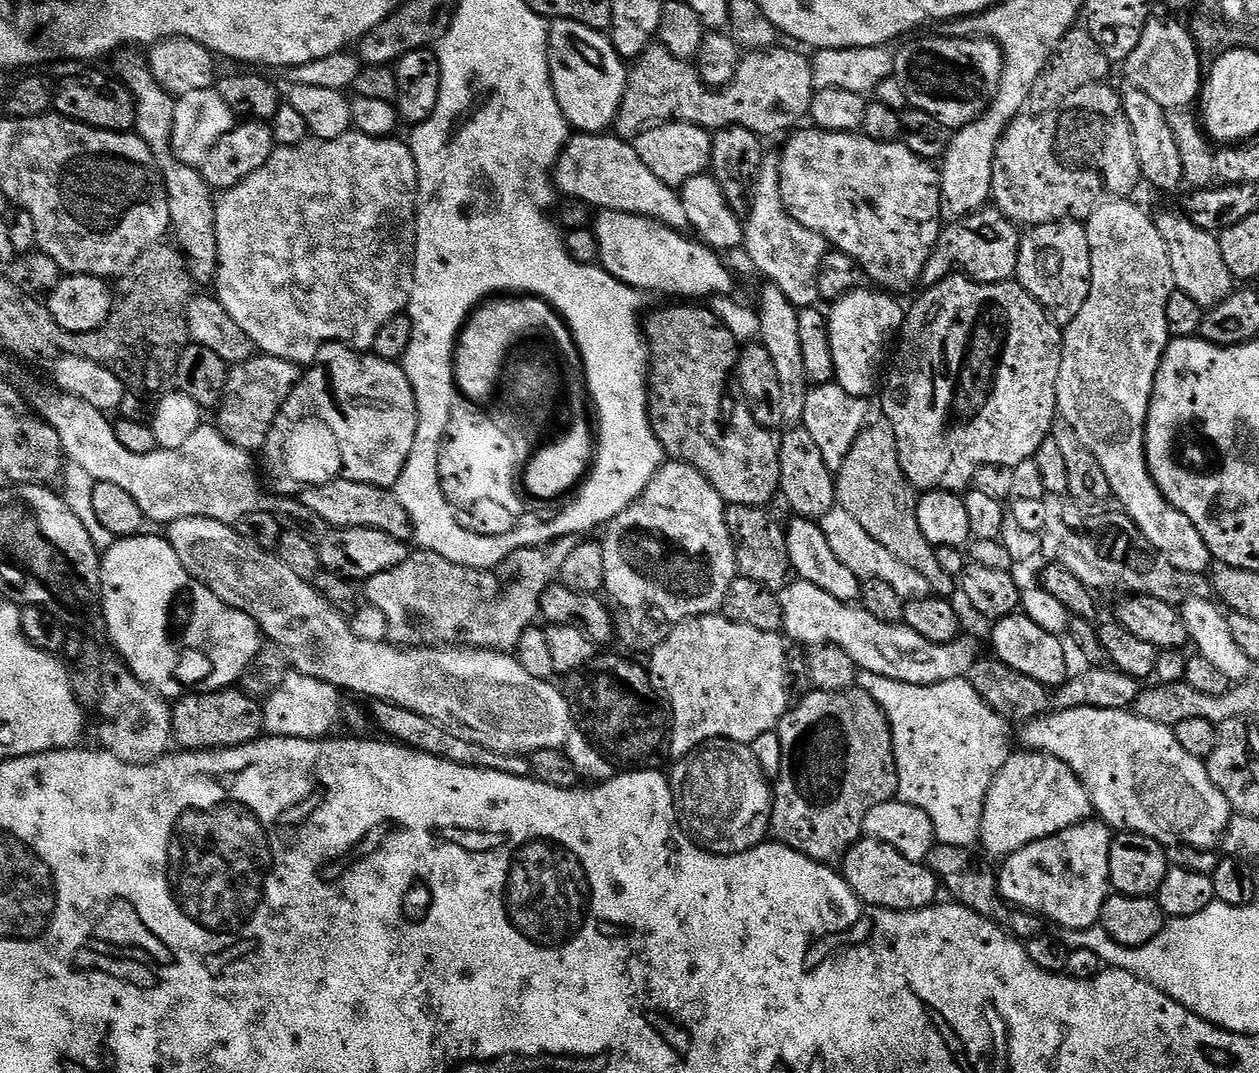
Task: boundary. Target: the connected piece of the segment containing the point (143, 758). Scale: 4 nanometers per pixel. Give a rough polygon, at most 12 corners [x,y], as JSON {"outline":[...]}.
{"outline":[[119,659],[99,674],[99,747],[149,764],[173,743],[169,705]]}

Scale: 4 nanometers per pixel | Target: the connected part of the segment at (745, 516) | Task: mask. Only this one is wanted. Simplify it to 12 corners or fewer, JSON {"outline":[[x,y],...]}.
{"outline":[[724,505],[736,571],[779,593],[785,531],[763,508]]}

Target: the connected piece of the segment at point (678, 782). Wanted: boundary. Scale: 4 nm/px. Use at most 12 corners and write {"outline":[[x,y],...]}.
{"outline":[[743,744],[670,771],[676,823],[729,856],[765,843],[773,789]]}

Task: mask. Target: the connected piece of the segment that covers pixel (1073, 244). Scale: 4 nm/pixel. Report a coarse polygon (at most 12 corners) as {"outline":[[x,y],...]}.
{"outline":[[1081,221],[1025,231],[1015,279],[1053,324],[1078,318],[1090,286]]}

